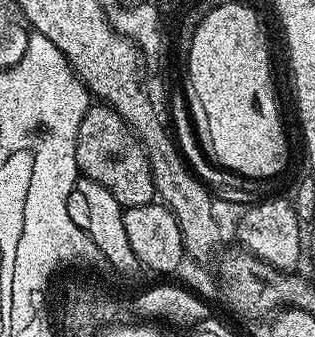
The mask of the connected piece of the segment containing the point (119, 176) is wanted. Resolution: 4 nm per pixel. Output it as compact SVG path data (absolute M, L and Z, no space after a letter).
M99 102L88 108L77 134L77 166L86 179L97 182L117 198L124 209L145 206L156 199L151 163L143 142L121 114Z

